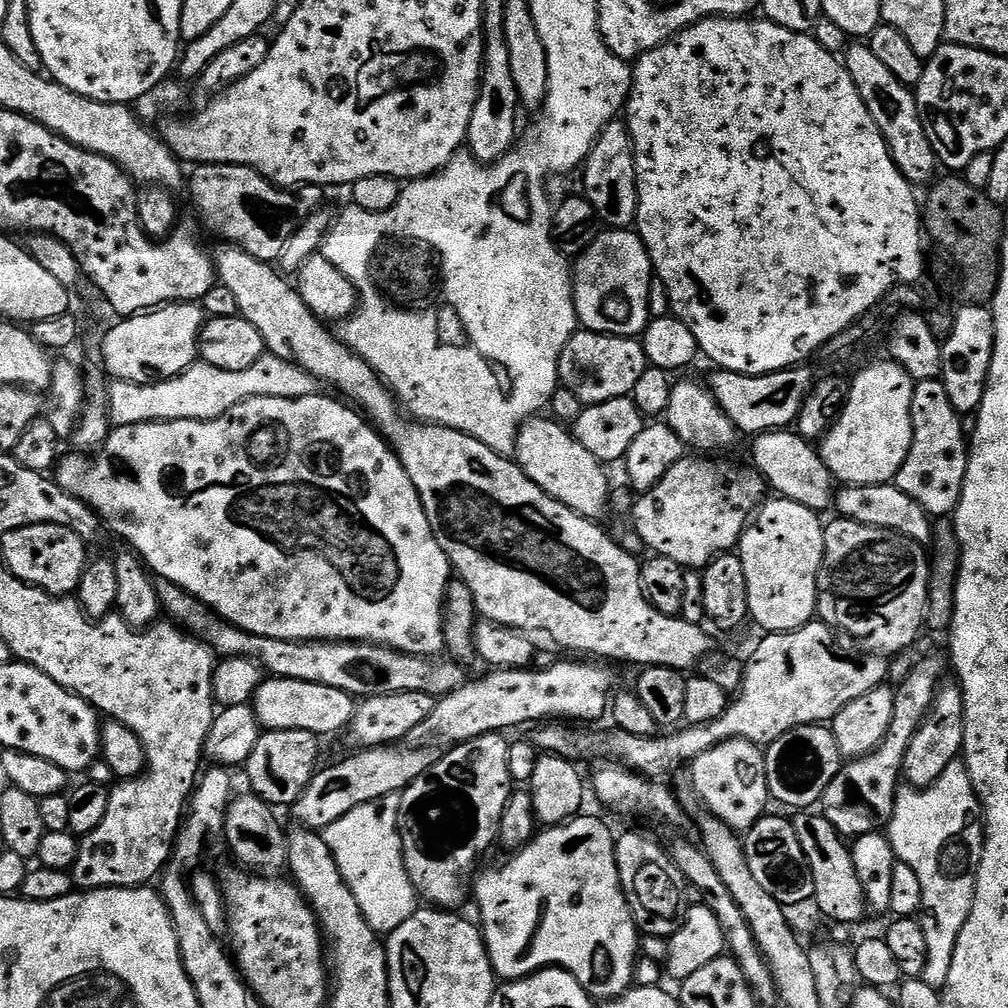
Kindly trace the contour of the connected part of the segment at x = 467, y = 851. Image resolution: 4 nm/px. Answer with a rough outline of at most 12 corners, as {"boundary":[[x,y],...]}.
{"boundary":[[509,741],[449,747],[399,793],[417,897],[459,909],[514,791]]}

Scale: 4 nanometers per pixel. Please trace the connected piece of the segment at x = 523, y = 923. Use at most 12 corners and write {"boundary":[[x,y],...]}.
{"boundary":[[577,815],[474,880],[492,971],[633,987],[614,835]]}

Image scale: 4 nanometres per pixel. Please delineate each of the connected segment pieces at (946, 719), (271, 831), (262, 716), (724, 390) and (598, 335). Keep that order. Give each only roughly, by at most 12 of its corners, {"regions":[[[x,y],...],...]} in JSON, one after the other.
{"regions":[[[941,683],[904,751],[902,776],[928,788],[961,755],[964,697]],[[237,795],[222,836],[241,869],[272,878],[288,867],[273,805]],[[261,679],[261,729],[347,729],[353,697],[334,686]],[[808,366],[713,373],[712,397],[740,434],[795,425]],[[577,330],[558,380],[585,406],[631,397],[649,362],[630,336]]]}

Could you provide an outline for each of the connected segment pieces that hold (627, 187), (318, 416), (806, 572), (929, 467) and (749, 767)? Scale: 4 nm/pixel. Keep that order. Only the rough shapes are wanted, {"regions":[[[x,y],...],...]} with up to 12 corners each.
{"regions":[[[623,119],[584,161],[584,196],[612,230],[636,222],[636,158]],[[339,399],[54,479],[266,638],[444,652],[448,555]],[[765,499],[740,535],[751,623],[793,632],[818,612],[824,524]],[[940,379],[910,402],[912,445],[895,485],[929,517],[955,513],[966,428]],[[730,739],[690,762],[707,811],[737,834],[770,804],[764,752]]]}

